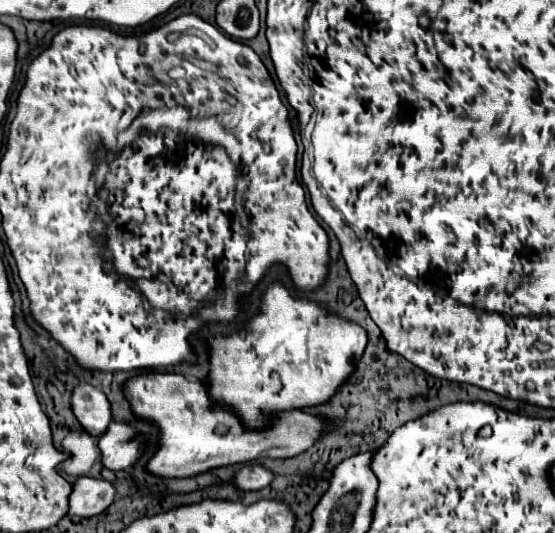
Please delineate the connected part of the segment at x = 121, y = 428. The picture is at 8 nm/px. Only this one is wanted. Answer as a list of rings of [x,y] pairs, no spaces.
[[[111,422],[97,442],[101,462],[109,470],[125,470],[133,466],[141,454],[141,440],[135,440],[135,430],[125,422]]]

